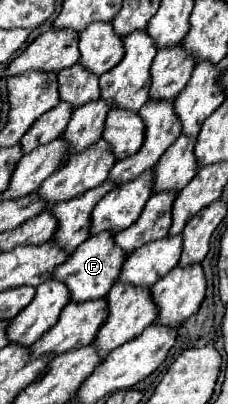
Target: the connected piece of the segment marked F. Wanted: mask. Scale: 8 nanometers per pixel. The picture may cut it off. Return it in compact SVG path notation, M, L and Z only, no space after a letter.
M99 233L99 237L89 237L85 243L81 243L75 253L55 269L53 279L69 287L73 301L99 299L105 297L113 287L115 277L119 277L119 265L123 265L125 257L127 253L123 253L123 249L115 249L115 239L111 233Z

